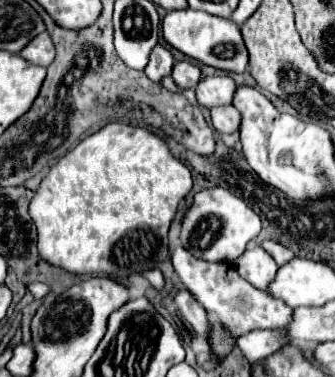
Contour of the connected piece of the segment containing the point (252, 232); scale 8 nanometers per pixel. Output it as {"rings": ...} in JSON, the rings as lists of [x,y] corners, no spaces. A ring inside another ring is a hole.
{"rings":[[[209,187],[193,197],[193,205],[181,219],[179,239],[183,247],[197,259],[233,263],[247,249],[247,243],[259,235],[259,231],[261,219],[247,207],[247,203],[243,203],[243,199],[237,199],[223,187]]]}

